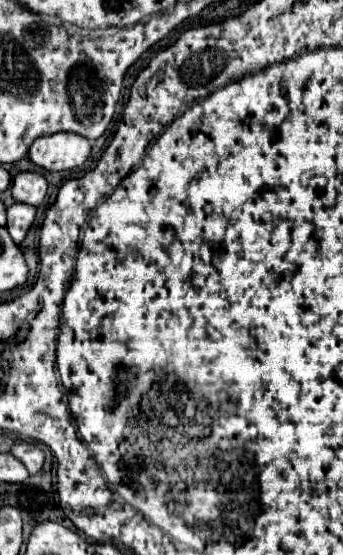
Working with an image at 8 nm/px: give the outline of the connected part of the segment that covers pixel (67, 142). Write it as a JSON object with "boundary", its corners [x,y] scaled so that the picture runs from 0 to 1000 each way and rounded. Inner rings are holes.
{"boundary":[[[210,238],[111,249],[82,274],[87,288],[128,306],[210,306],[239,299],[262,281],[262,252]]]}

